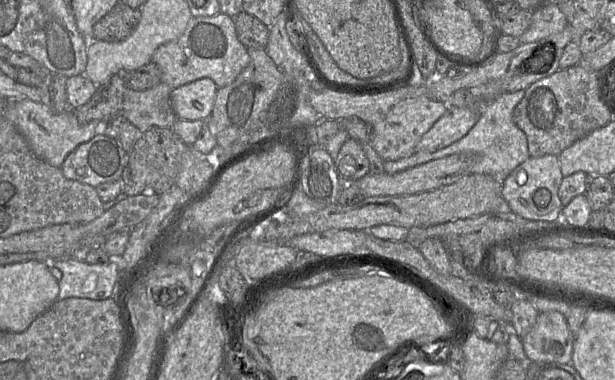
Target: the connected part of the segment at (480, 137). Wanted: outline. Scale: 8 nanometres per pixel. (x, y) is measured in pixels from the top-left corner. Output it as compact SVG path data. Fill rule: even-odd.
M518 90L498 96L486 106L477 123L464 137L435 152L415 152L395 162L384 161L385 172L395 174L458 154L469 158L469 174L487 174L498 181L503 181L516 167L530 158L526 134L514 122L514 110L524 94L525 90Z

